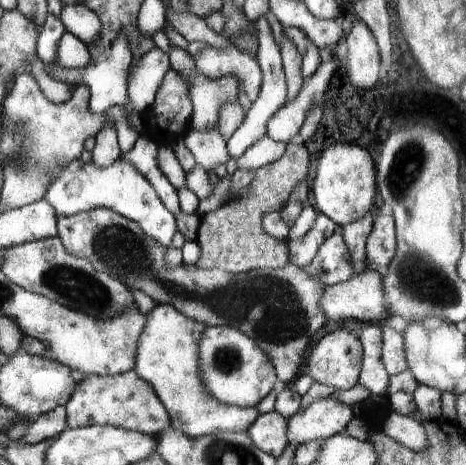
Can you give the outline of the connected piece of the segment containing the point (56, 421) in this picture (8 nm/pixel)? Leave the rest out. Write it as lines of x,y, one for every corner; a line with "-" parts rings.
58,405
32,422
26,435
18,443
35,444
47,438
54,437
67,428
66,405

